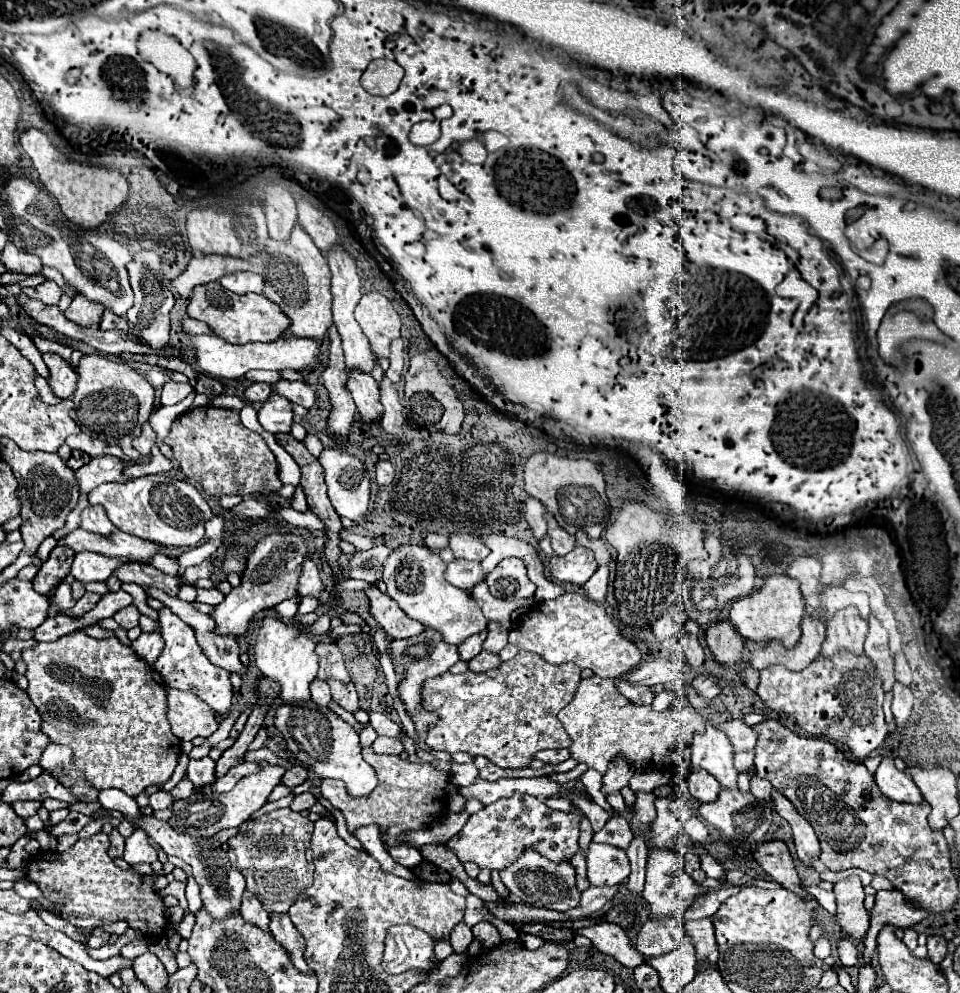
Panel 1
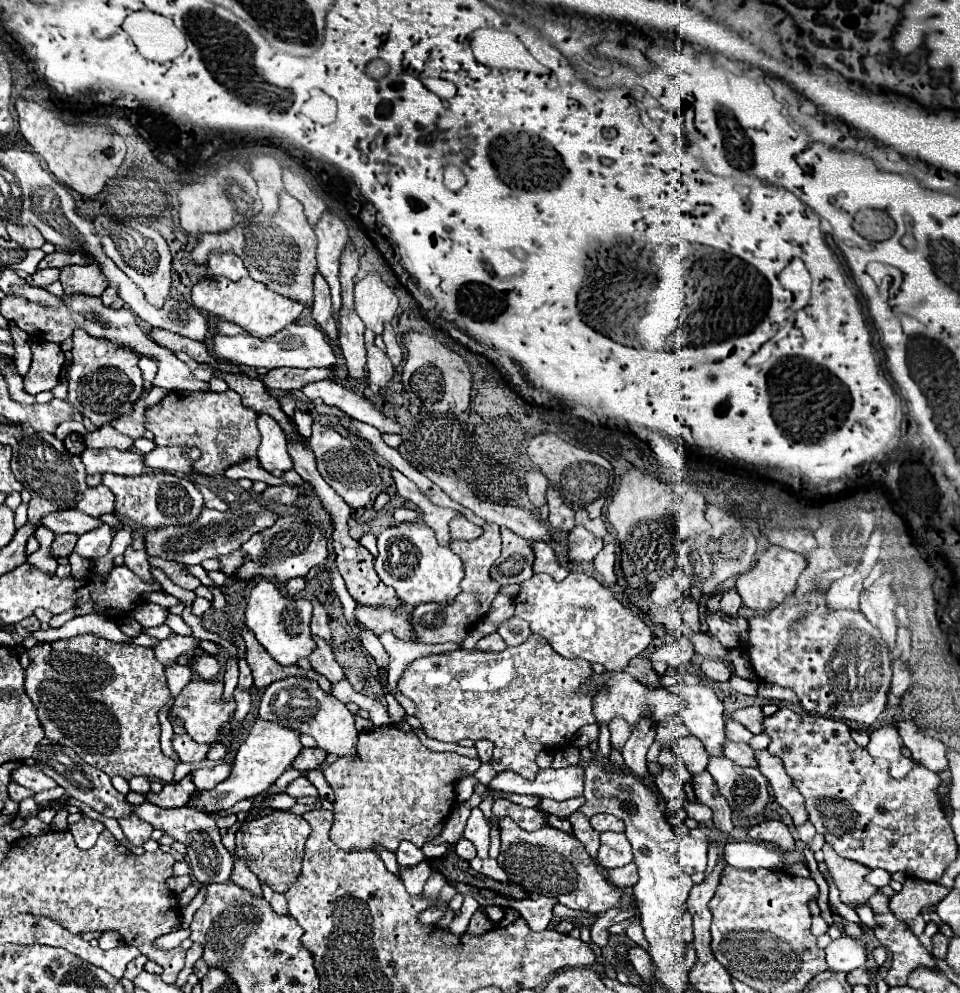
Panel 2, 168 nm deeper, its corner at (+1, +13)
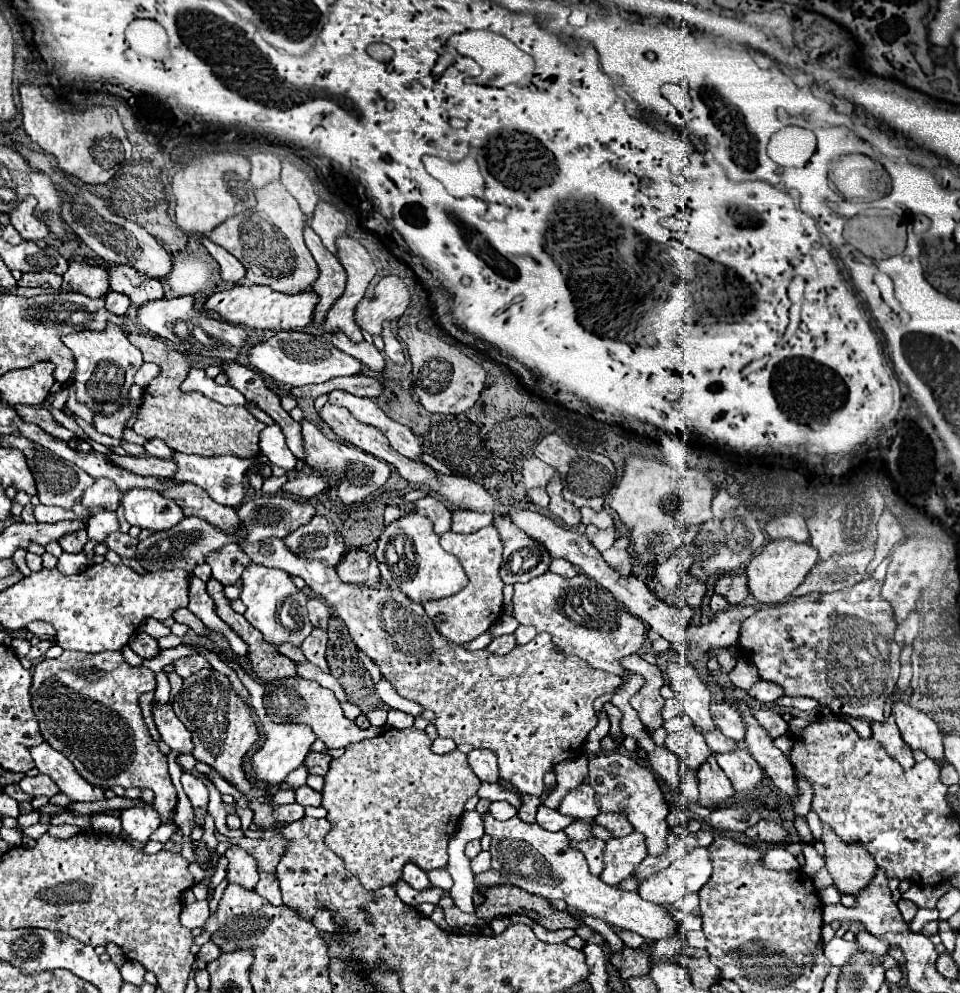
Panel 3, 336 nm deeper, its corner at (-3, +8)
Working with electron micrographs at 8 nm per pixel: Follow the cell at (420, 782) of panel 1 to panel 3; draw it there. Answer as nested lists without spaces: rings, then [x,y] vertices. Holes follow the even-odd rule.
[[[416,727],[386,729],[374,739],[348,745],[346,753],[330,763],[324,777],[322,807],[328,811],[326,819],[332,827],[324,843],[346,863],[346,869],[358,877],[368,891],[396,885],[402,879],[402,867],[406,863],[414,863],[426,873],[446,867],[448,863],[448,839],[458,827],[466,801],[476,795],[480,779],[470,769],[464,753],[452,751],[448,755],[438,755],[430,747],[432,739],[426,731],[418,731]]]

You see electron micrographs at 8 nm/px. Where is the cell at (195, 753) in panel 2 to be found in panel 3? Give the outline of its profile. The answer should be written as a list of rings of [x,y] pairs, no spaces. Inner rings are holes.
[[[152,701],[152,715],[154,715],[154,721],[156,721],[156,727],[158,727],[162,741],[170,749],[174,749],[178,753],[190,753],[192,751],[192,735],[176,717],[170,701],[164,705],[156,705],[156,701]]]

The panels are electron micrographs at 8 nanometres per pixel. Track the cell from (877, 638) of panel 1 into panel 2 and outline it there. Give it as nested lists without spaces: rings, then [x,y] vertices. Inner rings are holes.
[[[882,574],[870,588],[862,590],[860,594],[860,610],[874,624],[882,640],[888,644],[888,650],[894,650],[896,640],[896,616],[894,616],[894,596],[892,596],[892,574]]]

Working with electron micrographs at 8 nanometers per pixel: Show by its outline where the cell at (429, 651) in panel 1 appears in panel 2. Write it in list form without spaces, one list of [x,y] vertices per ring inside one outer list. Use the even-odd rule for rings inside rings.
[[[488,524],[484,528],[484,534],[480,536],[480,540],[452,540],[450,550],[454,554],[460,556],[462,564],[464,564],[464,578],[461,582],[462,591],[458,594],[456,602],[452,604],[420,604],[414,608],[412,612],[412,632],[416,636],[418,642],[426,642],[426,644],[446,644],[446,642],[454,642],[454,644],[462,644],[464,638],[468,636],[470,628],[480,622],[484,618],[484,614],[490,610],[490,604],[500,588],[500,584],[496,584],[488,570],[494,564],[494,560],[500,556],[500,528],[496,524]]]

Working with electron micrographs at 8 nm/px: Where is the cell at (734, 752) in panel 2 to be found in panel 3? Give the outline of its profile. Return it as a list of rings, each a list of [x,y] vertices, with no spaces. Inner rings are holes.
[[[718,729],[714,731],[702,731],[708,747],[714,751],[714,753],[730,753],[734,747],[736,747],[736,741],[724,737]]]

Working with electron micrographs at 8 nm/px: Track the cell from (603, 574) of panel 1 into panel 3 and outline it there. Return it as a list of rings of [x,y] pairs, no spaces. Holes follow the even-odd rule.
[[[618,537],[616,543],[602,553],[602,557],[606,559],[606,563],[608,563],[614,571],[618,571],[620,575],[624,575],[624,577],[630,575],[630,571],[632,571],[632,561],[630,561],[628,545],[630,545],[628,537]]]

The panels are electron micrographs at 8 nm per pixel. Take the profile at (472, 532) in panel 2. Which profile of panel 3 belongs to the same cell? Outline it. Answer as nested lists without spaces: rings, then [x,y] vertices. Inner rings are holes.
[[[456,509],[452,517],[452,531],[474,533],[486,525],[492,525],[492,513],[478,513],[470,509]]]

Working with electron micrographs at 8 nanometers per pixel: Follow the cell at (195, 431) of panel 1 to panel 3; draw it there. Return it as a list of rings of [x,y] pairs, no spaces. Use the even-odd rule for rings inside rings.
[[[128,329],[128,339],[142,351],[144,361],[156,363],[160,367],[160,375],[148,383],[142,395],[138,417],[132,427],[138,435],[142,435],[144,439],[158,437],[174,451],[194,453],[202,457],[214,457],[214,455],[256,457],[260,453],[258,433],[266,425],[254,419],[248,409],[224,407],[204,397],[202,393],[186,393],[180,389],[182,381],[192,367],[192,361],[186,353],[182,353],[174,345],[160,341],[158,337],[148,337],[148,333],[136,333],[134,329]]]

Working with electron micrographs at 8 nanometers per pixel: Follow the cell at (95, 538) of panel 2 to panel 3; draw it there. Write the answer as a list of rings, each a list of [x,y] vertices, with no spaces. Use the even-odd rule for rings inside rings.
[[[100,509],[98,513],[94,513],[86,525],[86,531],[88,531],[88,537],[102,543],[104,537],[112,531],[116,531],[120,527],[118,519],[116,519],[116,513],[114,511],[108,511],[108,509]]]

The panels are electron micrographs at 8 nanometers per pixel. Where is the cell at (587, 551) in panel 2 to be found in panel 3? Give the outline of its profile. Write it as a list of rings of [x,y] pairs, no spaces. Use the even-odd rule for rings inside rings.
[[[594,525],[586,527],[586,535],[592,541],[592,545],[598,551],[606,551],[614,541],[616,541],[616,527],[608,527],[608,529],[596,529]]]

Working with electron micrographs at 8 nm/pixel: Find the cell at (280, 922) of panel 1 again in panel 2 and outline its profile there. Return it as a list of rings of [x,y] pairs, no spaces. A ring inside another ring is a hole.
[[[262,886],[262,890],[264,890],[264,898],[270,902],[272,910],[278,912],[278,914],[282,914],[282,916],[286,916],[286,914],[288,914],[288,902],[286,902],[284,894],[276,894],[276,892],[274,892],[272,888],[268,888],[268,886]]]

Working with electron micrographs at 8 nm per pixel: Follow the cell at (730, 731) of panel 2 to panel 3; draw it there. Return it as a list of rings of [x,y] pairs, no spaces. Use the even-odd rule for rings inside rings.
[[[716,701],[712,703],[712,719],[716,727],[730,739],[734,741],[744,741],[744,723],[740,721],[740,713],[732,709],[726,701]]]

